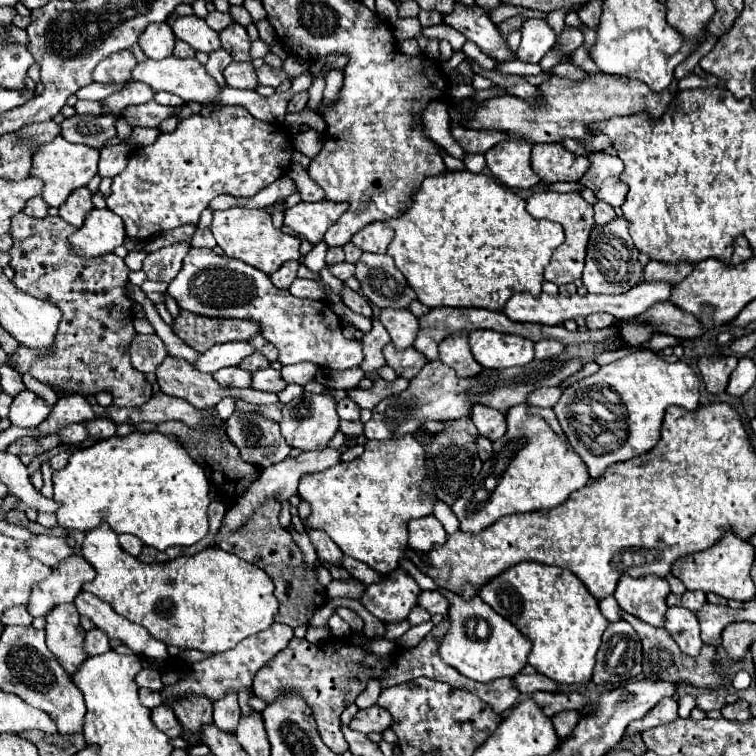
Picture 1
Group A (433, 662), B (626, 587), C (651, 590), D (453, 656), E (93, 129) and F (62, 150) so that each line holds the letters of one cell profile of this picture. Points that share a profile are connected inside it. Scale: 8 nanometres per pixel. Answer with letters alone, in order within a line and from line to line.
A
B C
D
E
F

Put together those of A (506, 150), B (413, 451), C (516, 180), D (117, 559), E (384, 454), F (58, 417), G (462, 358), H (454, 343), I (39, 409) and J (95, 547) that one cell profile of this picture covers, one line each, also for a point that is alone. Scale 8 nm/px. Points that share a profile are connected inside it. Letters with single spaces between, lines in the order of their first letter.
A C
B E
D J
F
G H
I

